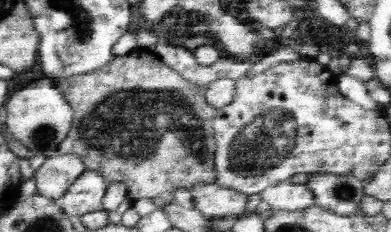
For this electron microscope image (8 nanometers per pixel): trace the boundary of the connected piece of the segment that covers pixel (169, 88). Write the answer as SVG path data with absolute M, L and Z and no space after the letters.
M137 49L126 56L119 56L108 63L102 65L96 71L90 73L82 73L80 75L72 75L70 77L56 78L54 81L55 87L63 94L66 101L72 107L74 118L70 133L66 139L60 143L56 152L60 154L73 153L79 155L84 162L85 169L90 171L97 171L106 183L122 182L128 185L128 197L132 200L148 198L152 199L155 205L159 208L161 205L166 205L172 202L176 189L192 189L194 185L201 182L216 182L216 172L214 169L215 162L215 137L212 126L212 119L216 115L214 107L211 107L208 100L205 98L205 88L188 81L183 77L182 73L177 73L172 67L163 63L152 51Z

